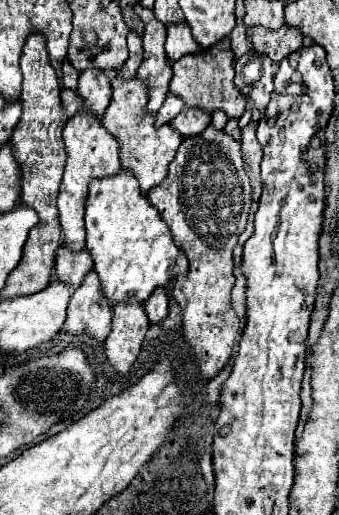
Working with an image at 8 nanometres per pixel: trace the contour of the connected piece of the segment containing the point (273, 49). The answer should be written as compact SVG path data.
M255 26L247 30L247 36L253 42L253 48L259 54L267 54L273 62L281 62L287 54L299 50L303 46L303 34L297 28L281 26L281 30L265 30L263 26Z

